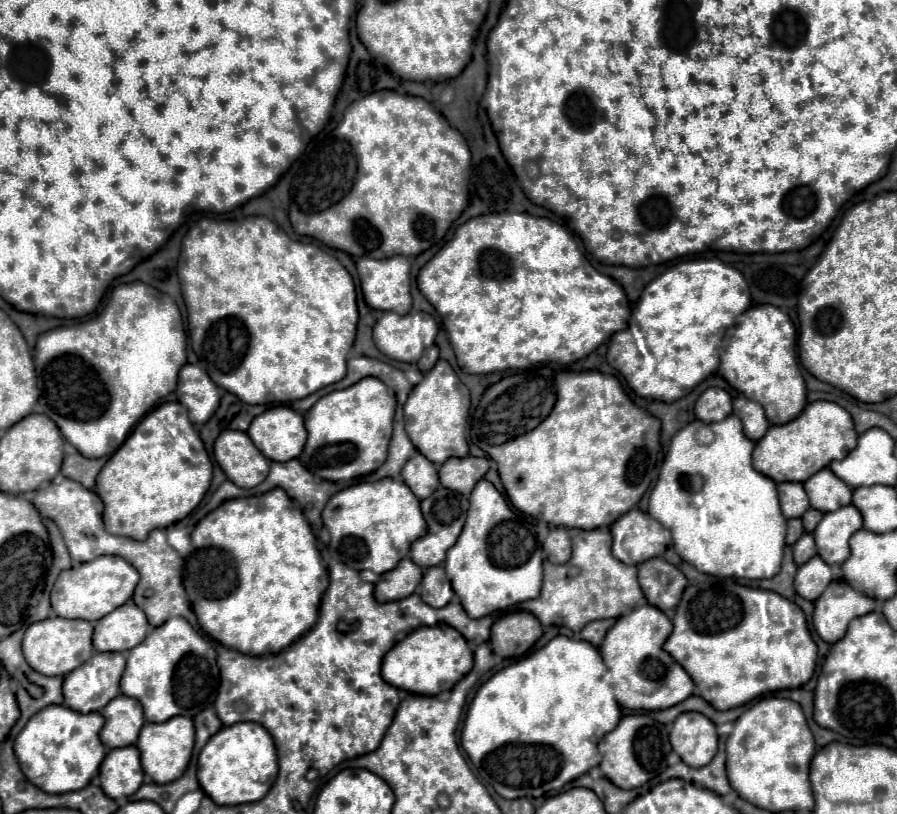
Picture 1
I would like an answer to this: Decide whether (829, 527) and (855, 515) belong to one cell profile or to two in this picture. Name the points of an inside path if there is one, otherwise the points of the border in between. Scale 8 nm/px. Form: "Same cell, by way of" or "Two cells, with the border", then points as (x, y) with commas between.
Same cell, by way of (828, 520)

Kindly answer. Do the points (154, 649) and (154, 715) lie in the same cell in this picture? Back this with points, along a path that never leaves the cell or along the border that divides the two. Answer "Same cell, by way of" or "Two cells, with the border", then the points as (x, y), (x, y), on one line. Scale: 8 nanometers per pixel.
Same cell, by way of (166, 674)

